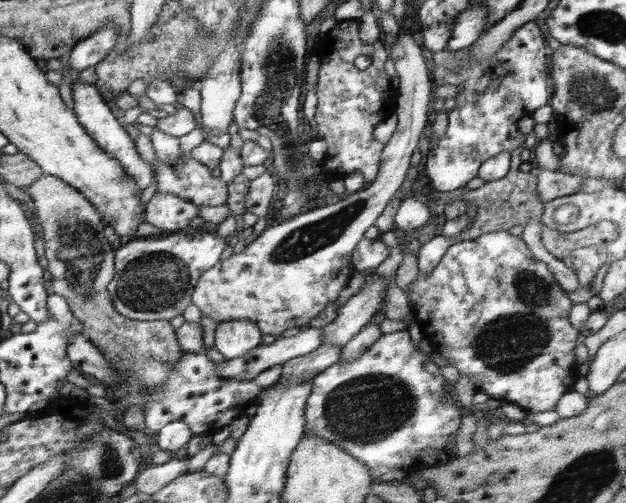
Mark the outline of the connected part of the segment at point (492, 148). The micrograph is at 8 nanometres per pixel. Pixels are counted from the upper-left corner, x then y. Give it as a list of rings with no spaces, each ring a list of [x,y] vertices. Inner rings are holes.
[[[535,21],[527,22],[517,29],[513,36],[490,58],[478,61],[472,57],[471,47],[458,50],[454,57],[462,64],[458,71],[448,71],[446,67],[436,65],[433,75],[435,85],[455,85],[459,89],[457,104],[454,110],[448,113],[448,125],[445,136],[430,150],[425,159],[425,175],[433,188],[440,192],[450,192],[465,188],[467,183],[480,173],[480,167],[493,157],[508,152],[513,154],[520,151],[526,141],[526,135],[519,133],[517,123],[525,115],[531,116],[531,111],[537,111],[539,107],[549,103],[551,87],[547,85],[547,55],[551,55],[551,47],[541,37],[541,31],[537,29]]]

